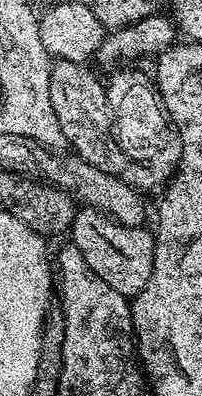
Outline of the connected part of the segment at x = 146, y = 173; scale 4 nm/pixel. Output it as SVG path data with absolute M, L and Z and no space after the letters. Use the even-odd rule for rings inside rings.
M54 61L49 67L49 91L51 92L51 108L55 108L55 116L59 119L59 128L63 128L63 136L68 145L73 145L72 153L82 158L87 165L94 165L111 177L133 186L142 192L156 191L160 187L157 178L160 173L155 168L132 165L119 147L110 138L109 117L106 115L106 93L101 94L107 86L88 70L88 65L80 62Z

